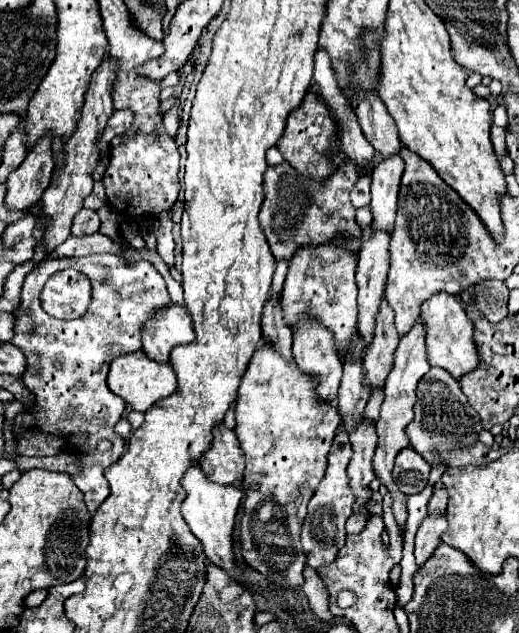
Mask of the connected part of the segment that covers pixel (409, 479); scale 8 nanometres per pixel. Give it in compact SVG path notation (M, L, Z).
M406 447L400 451L394 463L394 479L396 485L404 493L418 493L428 485L428 473L430 473L430 463L418 455L414 449Z

